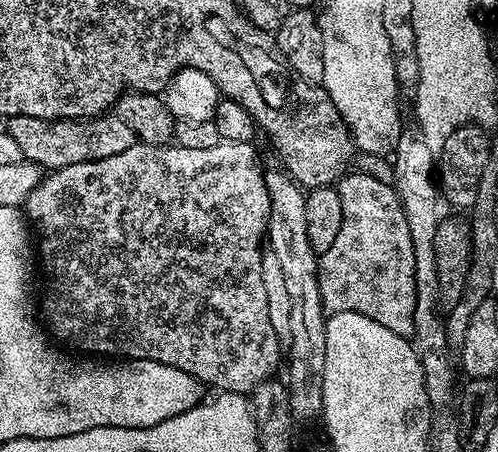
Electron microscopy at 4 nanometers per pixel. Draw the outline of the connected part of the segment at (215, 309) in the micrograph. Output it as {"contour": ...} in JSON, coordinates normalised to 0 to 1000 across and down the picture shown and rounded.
{"contour":[[[450,310],[434,325],[416,325],[404,334],[361,325],[355,316],[271,316],[257,325],[257,334],[241,334],[241,343],[223,343],[217,352],[145,361],[127,374],[94,381],[64,431],[56,431],[48,469],[72,527],[74,566],[76,560],[84,566],[84,604],[92,611],[84,684],[92,690],[90,717],[96,728],[100,717],[98,735],[127,765],[143,763],[133,765],[143,774],[167,772],[173,781],[189,781],[181,785],[215,781],[221,794],[311,799],[353,812],[353,821],[373,821],[406,845],[408,854],[422,858],[424,852],[430,865],[502,874],[542,843],[558,816],[558,796],[568,796],[570,765],[558,757],[554,732],[546,732],[546,715],[538,706],[538,662],[526,624],[526,564],[542,480],[542,440],[534,383],[518,367],[518,338],[510,325],[500,312],[466,316]]]}

